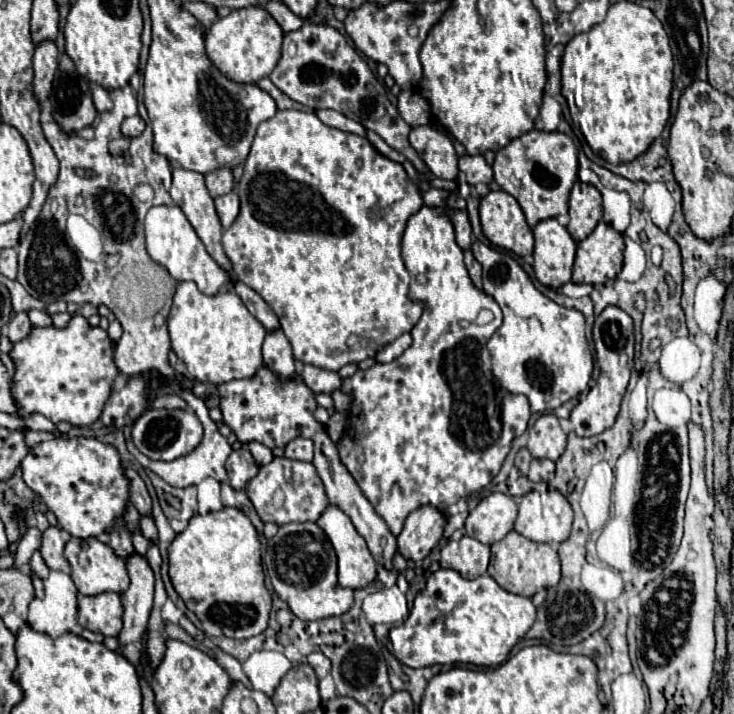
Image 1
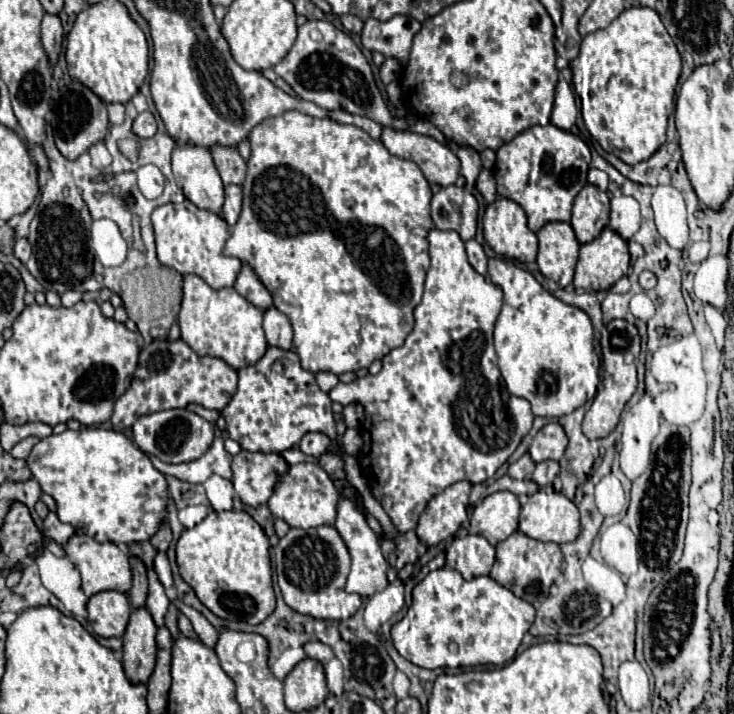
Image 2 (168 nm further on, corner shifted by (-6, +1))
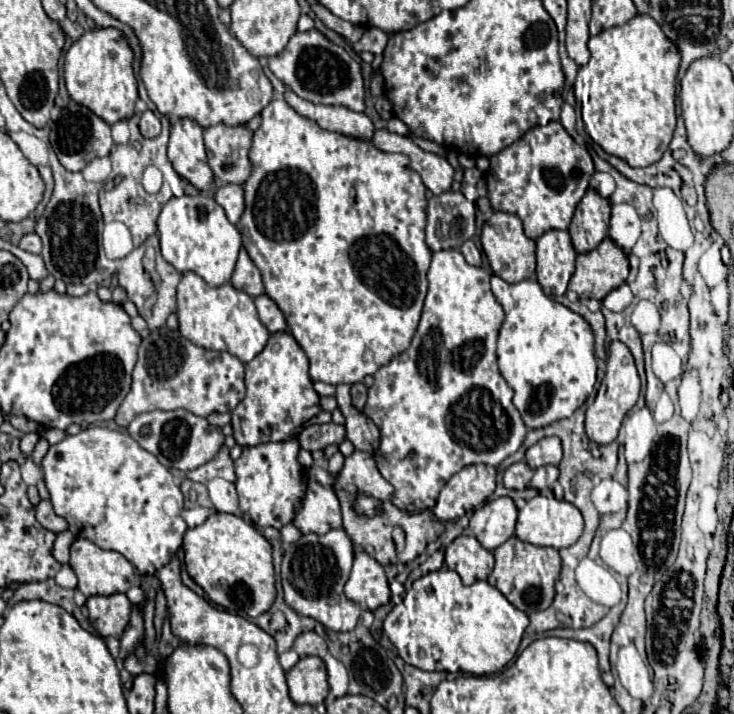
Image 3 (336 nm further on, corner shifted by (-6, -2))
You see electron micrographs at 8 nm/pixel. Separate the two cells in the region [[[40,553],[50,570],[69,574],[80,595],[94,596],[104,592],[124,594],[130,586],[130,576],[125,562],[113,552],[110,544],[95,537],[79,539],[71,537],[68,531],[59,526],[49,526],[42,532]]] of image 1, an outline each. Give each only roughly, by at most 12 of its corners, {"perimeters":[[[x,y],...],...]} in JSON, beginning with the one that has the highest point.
{"perimeters":[[[59,526],[42,532],[40,553],[50,570],[70,573],[63,551],[71,538]],[[71,537],[63,554],[80,595],[124,594],[125,562],[95,537]]]}

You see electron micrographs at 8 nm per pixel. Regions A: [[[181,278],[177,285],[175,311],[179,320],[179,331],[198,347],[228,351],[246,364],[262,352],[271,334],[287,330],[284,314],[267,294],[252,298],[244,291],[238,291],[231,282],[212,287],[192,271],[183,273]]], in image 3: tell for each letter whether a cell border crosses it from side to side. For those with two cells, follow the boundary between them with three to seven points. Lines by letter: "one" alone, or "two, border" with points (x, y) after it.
A: two, border (253, 298), (257, 317), (270, 334)

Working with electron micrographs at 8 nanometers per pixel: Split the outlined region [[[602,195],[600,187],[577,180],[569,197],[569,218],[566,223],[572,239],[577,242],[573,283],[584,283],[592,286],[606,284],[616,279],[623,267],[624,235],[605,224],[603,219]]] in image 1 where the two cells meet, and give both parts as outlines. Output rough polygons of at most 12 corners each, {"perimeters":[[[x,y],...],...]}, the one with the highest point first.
{"perimeters":[[[577,180],[567,229],[583,241],[603,219],[600,187]],[[602,220],[577,242],[573,283],[596,286],[623,267],[623,234]]]}

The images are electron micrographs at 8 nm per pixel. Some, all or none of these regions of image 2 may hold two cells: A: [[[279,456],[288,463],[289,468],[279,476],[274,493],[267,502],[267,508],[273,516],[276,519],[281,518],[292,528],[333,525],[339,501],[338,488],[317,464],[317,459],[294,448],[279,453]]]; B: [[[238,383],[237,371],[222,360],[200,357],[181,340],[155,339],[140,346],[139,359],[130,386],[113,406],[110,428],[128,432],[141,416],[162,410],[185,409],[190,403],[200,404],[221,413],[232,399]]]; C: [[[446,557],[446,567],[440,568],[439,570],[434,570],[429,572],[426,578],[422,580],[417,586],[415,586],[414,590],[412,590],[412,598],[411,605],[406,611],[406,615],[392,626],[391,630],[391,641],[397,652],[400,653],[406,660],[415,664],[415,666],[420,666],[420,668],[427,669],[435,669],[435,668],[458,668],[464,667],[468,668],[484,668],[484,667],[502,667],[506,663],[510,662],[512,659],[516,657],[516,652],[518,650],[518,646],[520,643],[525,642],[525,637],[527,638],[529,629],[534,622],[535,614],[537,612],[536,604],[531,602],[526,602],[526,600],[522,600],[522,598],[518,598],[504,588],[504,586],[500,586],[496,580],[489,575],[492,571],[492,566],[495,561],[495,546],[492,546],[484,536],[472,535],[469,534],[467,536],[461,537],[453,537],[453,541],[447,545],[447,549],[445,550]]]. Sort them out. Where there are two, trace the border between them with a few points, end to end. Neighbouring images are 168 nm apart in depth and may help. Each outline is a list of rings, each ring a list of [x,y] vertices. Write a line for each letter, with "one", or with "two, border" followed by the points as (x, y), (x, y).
A: two, border (316, 463), (300, 461), (289, 465)
B: one
C: two, border (446, 567), (452, 567), (468, 580), (480, 575), (488, 575)

